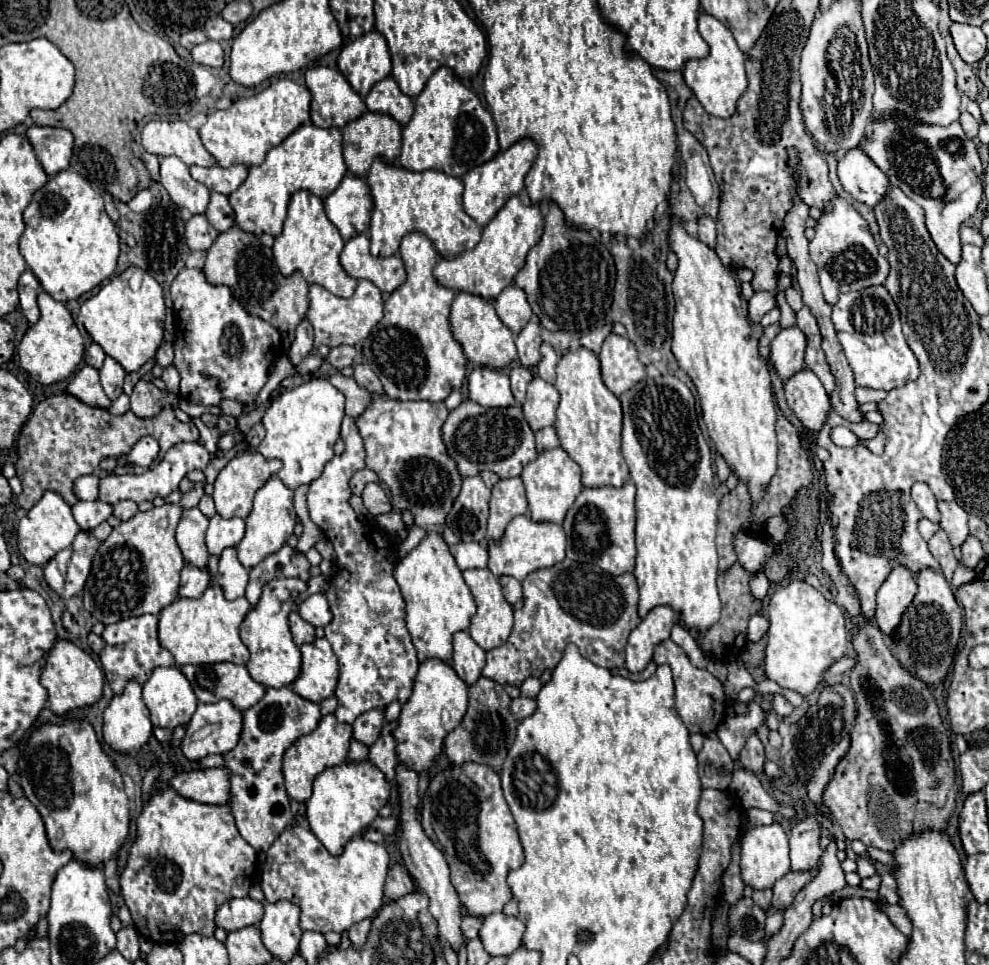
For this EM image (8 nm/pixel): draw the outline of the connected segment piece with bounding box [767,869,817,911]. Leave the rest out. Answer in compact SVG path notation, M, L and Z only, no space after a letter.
M813 869L813 871L799 871L799 873L789 871L785 877L781 877L773 885L773 901L771 901L767 911L777 911L777 909L785 911L793 903L793 897L801 891L801 887L805 883L809 883L813 879L815 873L817 873L817 869Z

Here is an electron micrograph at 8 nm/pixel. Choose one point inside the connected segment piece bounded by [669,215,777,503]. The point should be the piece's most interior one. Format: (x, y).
(713, 343)

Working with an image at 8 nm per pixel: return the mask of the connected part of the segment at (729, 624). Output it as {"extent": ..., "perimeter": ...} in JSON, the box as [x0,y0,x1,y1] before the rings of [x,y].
{"extent":[677,563,763,663],"perimeter":[[[733,563],[727,571],[719,573],[719,577],[717,577],[717,587],[719,587],[719,595],[721,595],[721,619],[719,619],[715,625],[711,625],[711,629],[703,631],[703,633],[691,631],[691,629],[683,623],[683,619],[677,615],[677,623],[691,633],[691,637],[697,641],[697,645],[701,647],[701,651],[703,651],[707,657],[713,657],[713,659],[717,659],[717,661],[729,663],[729,661],[735,661],[735,659],[741,655],[741,651],[743,651],[743,647],[745,647],[745,643],[747,643],[747,621],[749,621],[755,613],[759,613],[761,607],[763,607],[763,601],[751,595],[749,579],[751,579],[751,577],[749,577],[749,571],[747,571],[745,567],[741,567],[739,563]]]}

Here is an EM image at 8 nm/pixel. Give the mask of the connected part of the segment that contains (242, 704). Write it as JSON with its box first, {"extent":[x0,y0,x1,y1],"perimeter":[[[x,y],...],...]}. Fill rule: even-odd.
{"extent":[183,661,267,711],"perimeter":[[[223,661],[217,665],[185,665],[183,673],[189,679],[193,693],[197,695],[197,699],[201,703],[215,703],[219,699],[229,699],[229,701],[233,701],[235,707],[245,711],[245,709],[253,707],[255,703],[259,703],[267,691],[265,685],[251,679],[245,665],[233,665],[229,661]]]}

